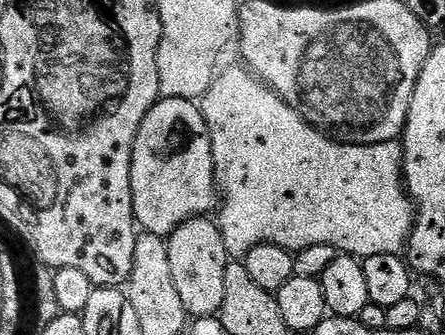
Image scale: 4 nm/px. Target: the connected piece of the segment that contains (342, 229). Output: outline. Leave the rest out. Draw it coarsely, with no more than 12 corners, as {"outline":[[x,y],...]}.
{"outline":[[246,66],[201,100],[217,224],[257,245],[399,255],[399,139],[340,143]]}

